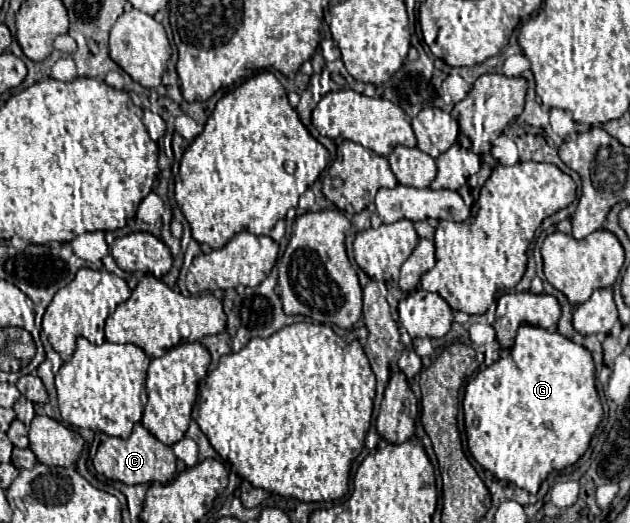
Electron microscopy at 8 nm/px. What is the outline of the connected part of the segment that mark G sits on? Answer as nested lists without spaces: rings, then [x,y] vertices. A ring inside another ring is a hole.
[[[521,325],[509,355],[479,371],[465,387],[463,397],[467,447],[475,461],[497,479],[515,483],[537,493],[541,481],[551,473],[571,467],[589,447],[589,441],[603,417],[603,405],[595,389],[595,365],[591,353],[557,331],[535,325]]]

